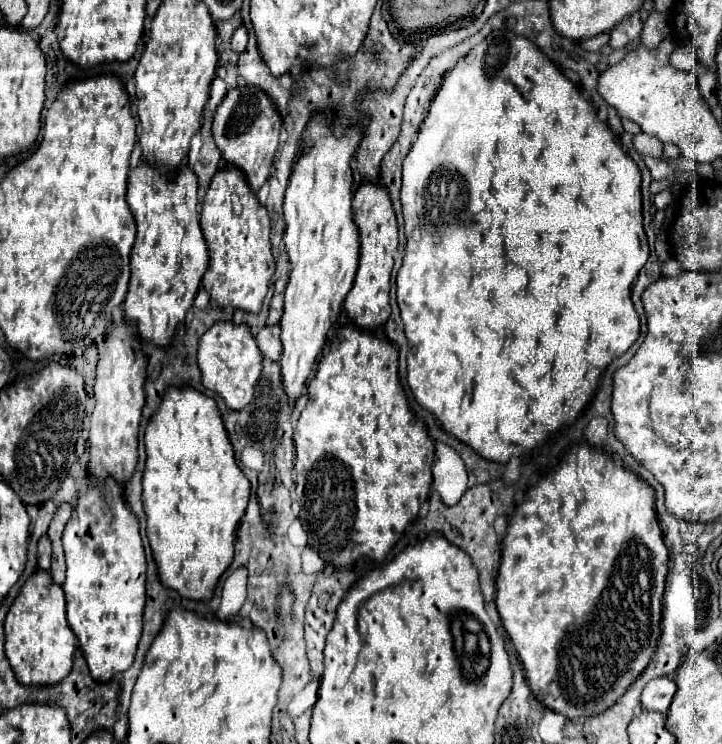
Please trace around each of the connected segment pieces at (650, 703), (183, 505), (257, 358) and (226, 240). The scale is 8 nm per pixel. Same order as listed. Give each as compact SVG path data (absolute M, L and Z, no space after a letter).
M655 678L655 680L647 682L647 686L643 688L643 694L641 694L643 710L667 714L671 700L675 696L675 690L677 688L671 678Z
M169 386L145 430L145 450L143 506L147 514L147 538L159 568L159 578L163 586L177 590L185 598L209 600L219 576L233 560L237 526L251 492L247 476L235 462L235 452L215 400L195 388Z
M217 322L199 340L199 368L203 372L205 388L219 394L231 410L245 408L253 398L263 368L263 356L251 328L247 324L235 326L233 322Z
M235 166L221 168L203 198L201 230L209 250L209 266L203 276L203 288L211 300L223 308L241 308L245 312L259 312L269 282L275 272L269 242L269 214L259 204L255 192L247 184L243 172Z

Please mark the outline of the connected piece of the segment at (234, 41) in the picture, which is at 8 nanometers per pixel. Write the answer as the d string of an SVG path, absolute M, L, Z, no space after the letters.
M241 26L241 28L235 30L235 34L233 34L233 38L231 38L231 48L233 48L237 54L241 54L241 52L245 50L245 46L247 46L247 30L245 30L245 26Z

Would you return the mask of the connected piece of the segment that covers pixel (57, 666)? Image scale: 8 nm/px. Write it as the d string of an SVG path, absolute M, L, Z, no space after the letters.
M37 570L21 588L19 596L11 604L5 618L5 656L19 678L19 682L31 684L57 684L61 682L71 666L77 638L71 632L65 618L65 596L63 588L51 580L47 570Z

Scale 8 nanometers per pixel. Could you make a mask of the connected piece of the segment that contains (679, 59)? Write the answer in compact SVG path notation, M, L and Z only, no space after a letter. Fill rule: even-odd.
M675 48L669 60L673 68L679 68L679 72L691 72L695 68L695 54L691 48Z

